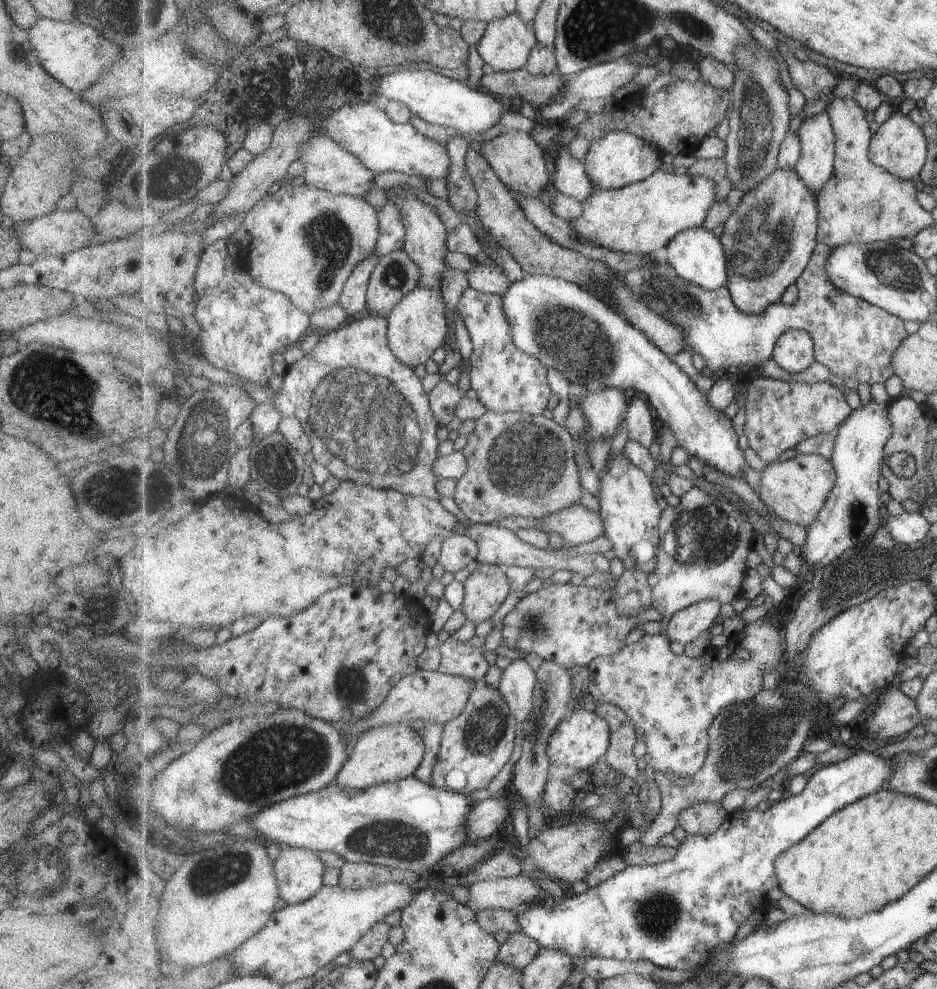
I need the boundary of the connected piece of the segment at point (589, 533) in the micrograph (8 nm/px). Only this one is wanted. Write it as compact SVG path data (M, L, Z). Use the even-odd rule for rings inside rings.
M581 503L539 520L548 536L557 534L561 543L569 544L571 548L593 542L601 535L606 536L606 525L603 523L600 511L593 512Z

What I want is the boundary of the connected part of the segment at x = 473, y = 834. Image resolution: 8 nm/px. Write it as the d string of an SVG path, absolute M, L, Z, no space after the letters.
M494 795L474 806L467 824L468 844L498 833L499 826L511 815L509 802L507 797Z

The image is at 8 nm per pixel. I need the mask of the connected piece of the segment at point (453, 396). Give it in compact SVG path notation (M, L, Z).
M447 382L439 383L430 392L431 408L441 427L449 426L455 418L455 410L464 396L461 388Z

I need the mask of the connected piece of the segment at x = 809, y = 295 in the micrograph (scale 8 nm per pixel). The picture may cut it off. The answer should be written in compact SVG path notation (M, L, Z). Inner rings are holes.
M818 243L810 264L795 280L799 286L799 298L793 304L788 305L779 300L774 302L765 313L758 315L740 311L734 303L728 285L714 291L707 290L684 279L668 262L655 262L651 267L626 272L624 281L634 293L639 293L655 312L663 315L669 322L679 325L686 332L688 346L702 356L706 366L711 370L731 372L735 369L754 369L773 356L775 345L782 334L789 329L801 329L809 332L814 338L816 362L823 363L832 374L841 376L843 379L853 378L869 385L877 384L877 382L885 384L895 375L894 354L898 352L898 348L910 334L902 318L834 286L826 273L826 264L832 250L827 243Z

